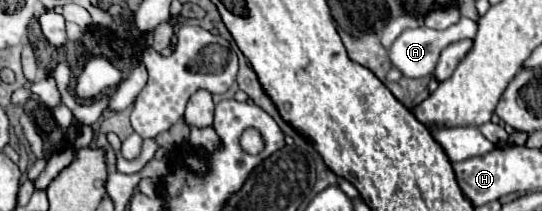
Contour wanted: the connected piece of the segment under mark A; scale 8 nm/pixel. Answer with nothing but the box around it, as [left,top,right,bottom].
[388,18,478,78]

